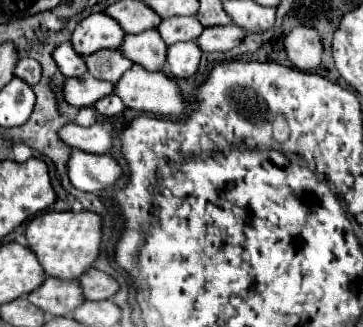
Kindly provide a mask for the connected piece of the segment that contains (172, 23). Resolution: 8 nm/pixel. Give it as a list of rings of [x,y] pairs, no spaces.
[[[172,17],[162,19],[162,23],[156,27],[160,31],[160,37],[166,45],[174,45],[180,41],[194,41],[204,31],[198,19],[194,17]]]

